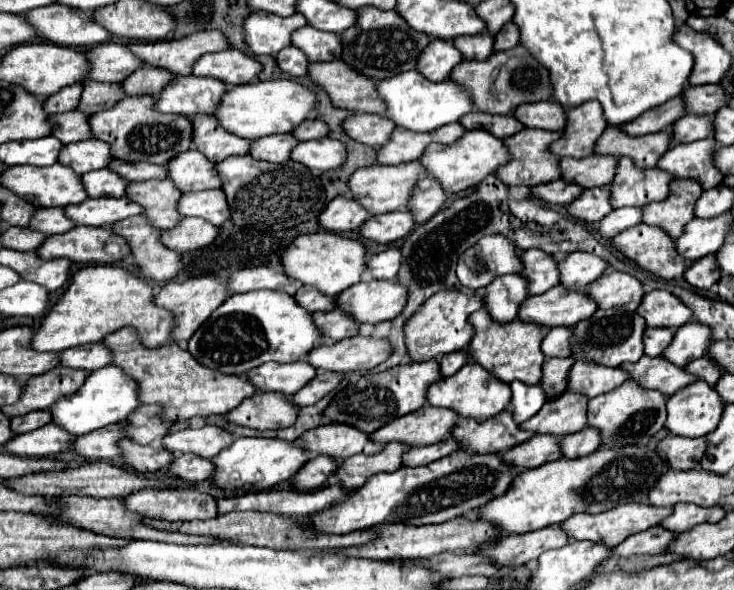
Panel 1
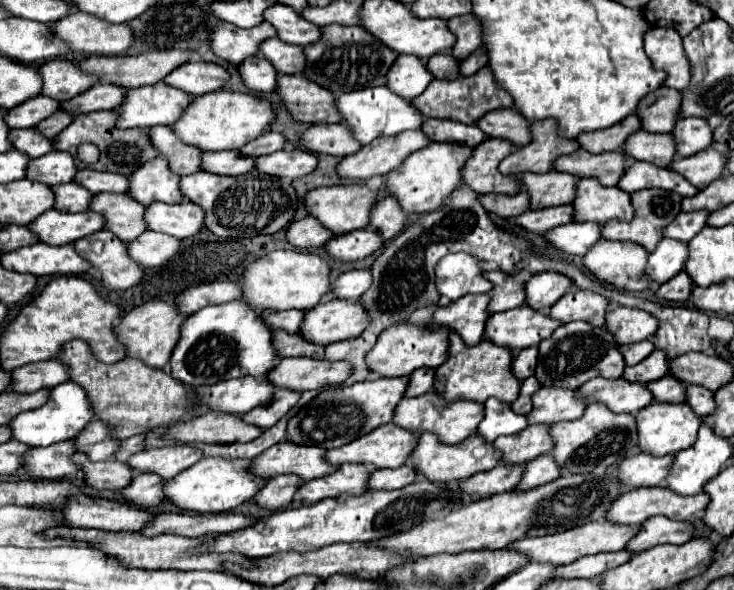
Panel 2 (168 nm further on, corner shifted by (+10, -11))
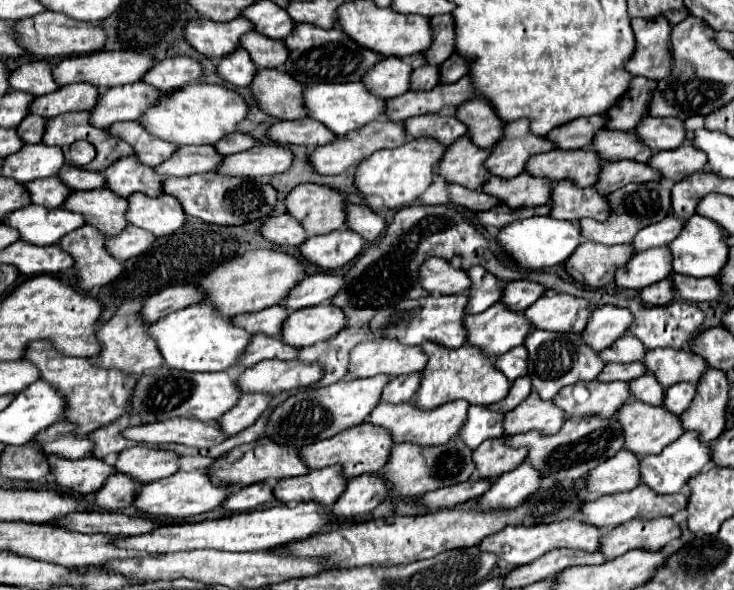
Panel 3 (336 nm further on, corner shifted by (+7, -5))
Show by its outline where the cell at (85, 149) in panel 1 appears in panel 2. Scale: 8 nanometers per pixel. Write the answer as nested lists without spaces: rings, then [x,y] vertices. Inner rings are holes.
[[[49,152],[41,158],[33,158],[29,162],[29,170],[27,170],[27,178],[49,184],[49,186],[57,186],[57,184],[65,184],[71,182],[73,176],[77,174],[77,164],[75,158],[69,152]]]

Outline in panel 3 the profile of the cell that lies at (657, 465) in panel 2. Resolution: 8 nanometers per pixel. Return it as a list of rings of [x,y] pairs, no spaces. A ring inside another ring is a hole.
[[[620,450],[614,458],[600,462],[600,466],[588,472],[586,492],[594,496],[606,496],[636,488],[640,484],[638,462],[640,460],[636,454],[628,450]]]

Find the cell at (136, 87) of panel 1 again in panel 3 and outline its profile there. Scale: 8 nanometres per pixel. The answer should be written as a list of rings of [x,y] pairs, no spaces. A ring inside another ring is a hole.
[[[80,82],[80,84],[68,84],[60,86],[52,94],[36,96],[30,106],[30,114],[42,116],[42,118],[54,118],[64,112],[80,112],[80,110],[92,110],[96,104],[100,90],[92,84]]]

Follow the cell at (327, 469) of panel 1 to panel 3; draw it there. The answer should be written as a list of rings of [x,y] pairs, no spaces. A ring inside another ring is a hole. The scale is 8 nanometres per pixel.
[[[260,482],[260,484],[236,488],[234,492],[230,492],[230,496],[224,500],[222,508],[226,512],[248,512],[248,510],[260,508],[272,500],[274,500],[272,486],[268,482]]]

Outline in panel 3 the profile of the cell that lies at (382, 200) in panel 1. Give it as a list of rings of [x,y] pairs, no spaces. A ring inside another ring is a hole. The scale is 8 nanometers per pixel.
[[[300,184],[284,200],[292,214],[308,232],[320,236],[346,226],[346,202],[342,194],[320,184]]]

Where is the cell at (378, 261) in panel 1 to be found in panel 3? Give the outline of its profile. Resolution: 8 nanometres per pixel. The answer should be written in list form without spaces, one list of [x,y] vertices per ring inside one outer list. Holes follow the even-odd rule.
[[[312,274],[306,276],[300,284],[292,288],[292,294],[280,302],[282,306],[288,306],[288,310],[298,310],[298,308],[308,308],[316,306],[322,302],[328,302],[340,288],[344,286],[344,276],[342,274]]]

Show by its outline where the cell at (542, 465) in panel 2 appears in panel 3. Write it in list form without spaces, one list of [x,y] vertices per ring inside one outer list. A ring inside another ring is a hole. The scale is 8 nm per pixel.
[[[522,462],[518,468],[502,474],[494,480],[490,490],[486,490],[478,502],[480,510],[512,510],[528,498],[528,494],[536,492],[540,486],[540,474]]]

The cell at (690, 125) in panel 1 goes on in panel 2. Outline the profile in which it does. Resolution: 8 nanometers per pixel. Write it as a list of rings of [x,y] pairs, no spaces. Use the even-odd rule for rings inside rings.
[[[641,130],[637,132],[637,136],[629,136],[623,150],[635,160],[669,166],[677,152],[677,144],[671,134],[655,134],[655,132]]]

